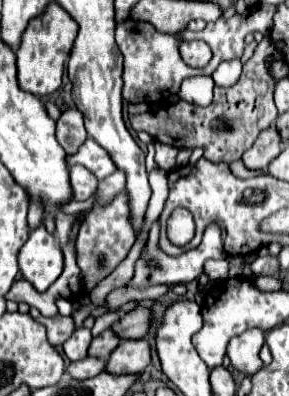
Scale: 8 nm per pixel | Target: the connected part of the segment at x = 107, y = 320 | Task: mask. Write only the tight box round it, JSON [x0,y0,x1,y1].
[93,310,121,336]

